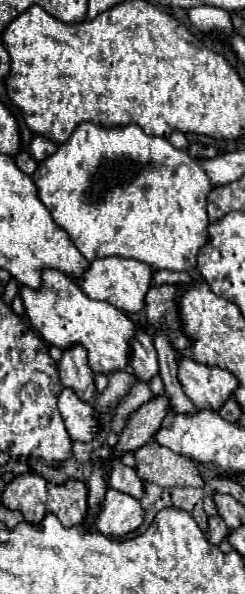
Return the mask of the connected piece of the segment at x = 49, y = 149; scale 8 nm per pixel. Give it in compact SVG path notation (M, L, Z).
M36 135L36 137L32 139L30 147L28 147L28 153L40 163L40 161L44 161L46 157L50 157L56 149L58 149L58 143L54 143L52 139L46 139L46 137L42 137L42 135Z

